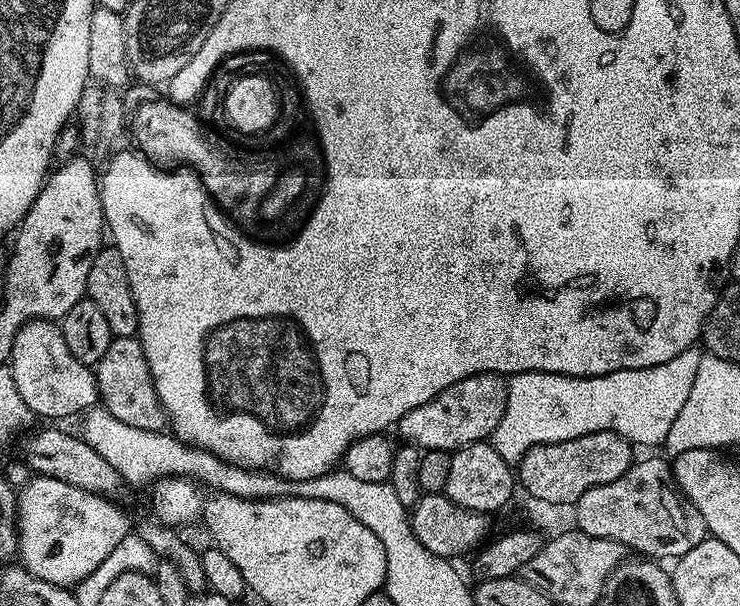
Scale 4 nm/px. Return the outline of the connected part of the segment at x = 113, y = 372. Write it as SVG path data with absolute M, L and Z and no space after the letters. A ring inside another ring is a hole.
M113 336L106 354L102 354L102 358L94 365L94 371L100 391L99 403L110 414L114 414L114 418L126 422L126 426L138 426L138 430L165 431L168 414L160 405L146 354L136 336Z

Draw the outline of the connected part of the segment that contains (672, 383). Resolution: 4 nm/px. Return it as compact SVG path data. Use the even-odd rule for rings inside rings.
M693 346L665 364L618 370L605 376L515 373L508 380L506 414L502 414L502 422L492 432L491 446L507 464L516 466L534 446L566 442L595 432L616 432L634 446L663 445L674 418L678 418L686 398L690 398L701 355L701 349Z

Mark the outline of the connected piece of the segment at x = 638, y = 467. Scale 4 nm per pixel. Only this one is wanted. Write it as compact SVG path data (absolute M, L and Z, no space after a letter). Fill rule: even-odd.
M656 456L649 460L637 459L622 478L586 490L574 505L575 527L594 538L613 540L631 551L633 548L636 551L633 553L648 558L679 558L694 550L698 542L706 539L703 518L682 499L673 483L672 465L664 460Z

